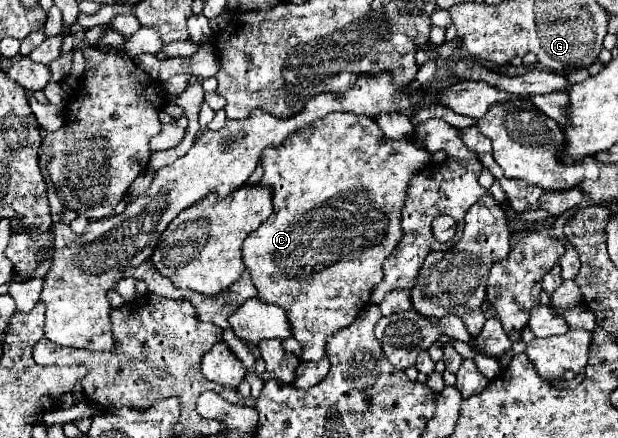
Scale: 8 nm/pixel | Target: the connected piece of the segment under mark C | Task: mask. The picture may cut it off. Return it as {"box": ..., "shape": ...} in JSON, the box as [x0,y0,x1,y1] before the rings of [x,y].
{"box":[242,112,430,361],"shape":[[[333,112],[328,117],[324,117],[322,121],[318,121],[318,125],[314,125],[314,129],[308,129],[308,133],[298,133],[298,137],[290,137],[290,141],[286,141],[286,145],[282,145],[282,149],[266,149],[260,163],[264,167],[264,177],[260,183],[272,185],[272,189],[274,189],[274,197],[272,197],[274,213],[268,217],[266,223],[262,223],[256,231],[252,231],[246,237],[246,241],[242,245],[242,257],[244,257],[246,269],[250,271],[254,285],[258,289],[258,299],[262,299],[266,303],[280,305],[290,315],[292,333],[304,347],[304,353],[300,359],[302,361],[318,361],[326,353],[326,339],[330,335],[334,335],[336,331],[352,325],[352,321],[356,319],[360,309],[370,303],[370,293],[372,293],[374,285],[378,285],[378,281],[382,279],[382,263],[394,251],[394,247],[398,245],[398,241],[402,237],[400,219],[402,219],[402,209],[406,203],[408,183],[410,183],[412,175],[416,175],[422,169],[422,165],[430,163],[430,153],[426,149],[418,147],[414,141],[386,139],[384,133],[380,131],[380,127],[376,125],[376,121],[366,115]]]}

